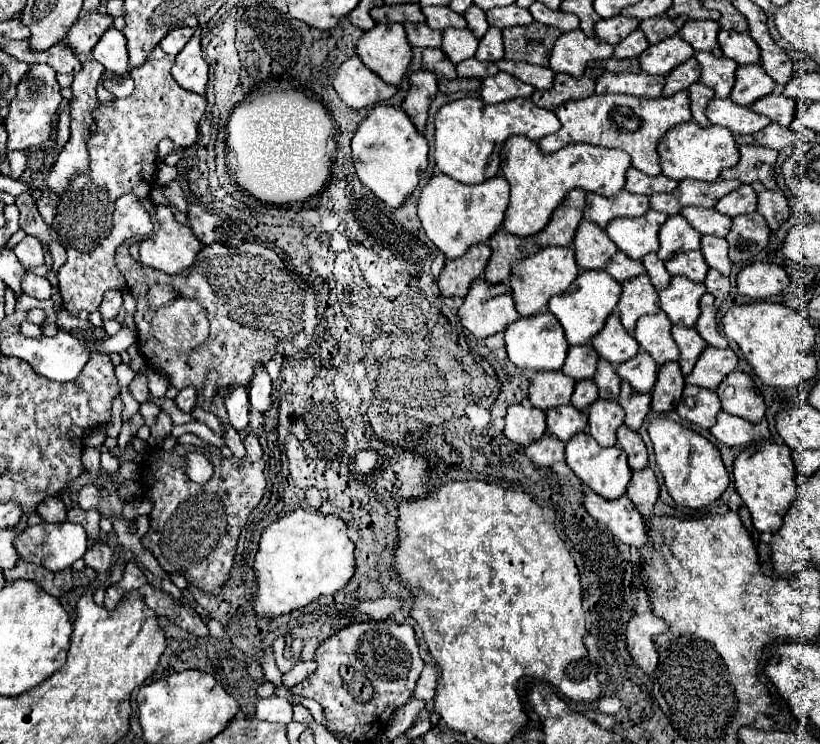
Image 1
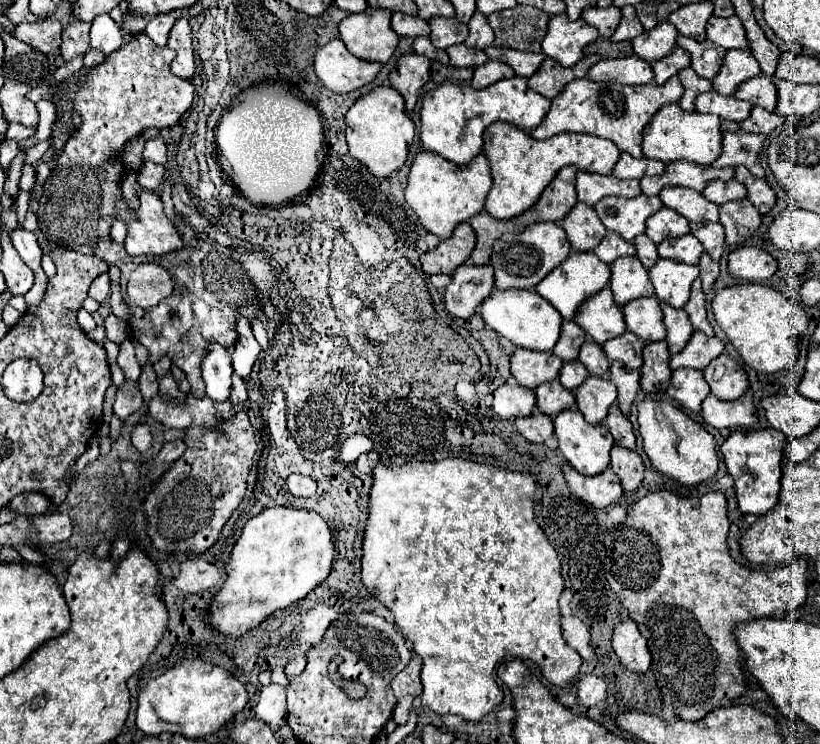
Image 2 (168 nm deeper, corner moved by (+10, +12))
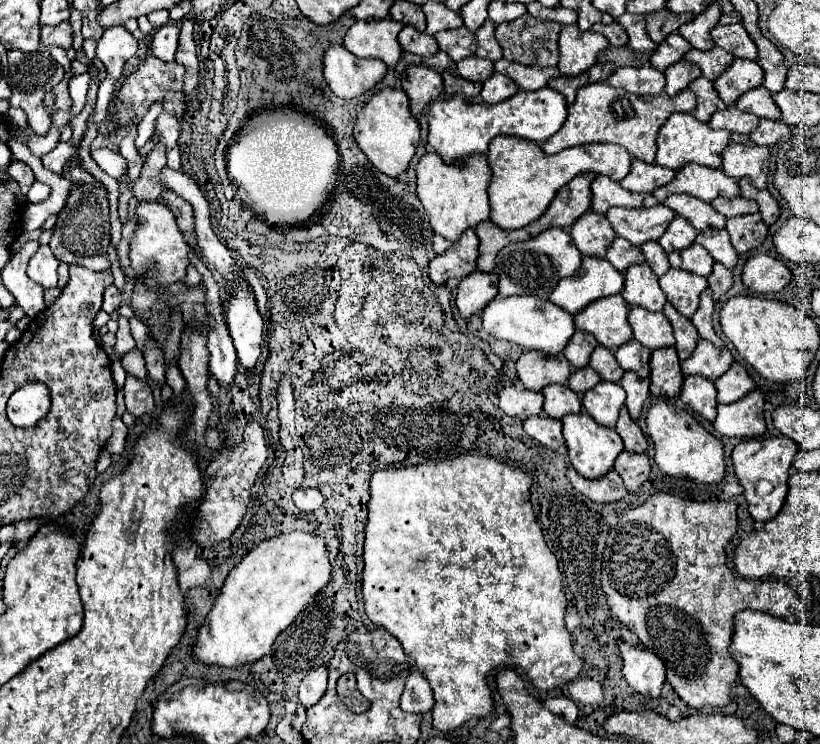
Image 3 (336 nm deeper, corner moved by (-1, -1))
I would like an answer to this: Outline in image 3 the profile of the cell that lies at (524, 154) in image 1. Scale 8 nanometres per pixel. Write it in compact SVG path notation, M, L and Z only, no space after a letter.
M496 136L490 142L488 164L492 168L492 182L488 196L492 204L490 220L502 230L516 230L534 222L550 206L556 192L574 176L584 172L604 174L620 182L630 172L630 154L618 144L584 144L572 146L558 154L544 154L538 144L516 136Z

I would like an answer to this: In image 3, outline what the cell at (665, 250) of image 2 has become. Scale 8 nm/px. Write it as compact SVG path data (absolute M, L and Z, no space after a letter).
M692 244L686 250L678 250L676 256L678 256L676 260L672 258L674 268L682 268L682 270L688 270L688 272L704 276L704 278L710 276L712 266L714 266L714 258L700 244Z

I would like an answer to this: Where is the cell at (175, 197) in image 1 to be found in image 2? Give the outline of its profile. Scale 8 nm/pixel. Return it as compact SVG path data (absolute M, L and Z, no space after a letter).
M145 161L137 173L137 183L143 187L143 189L151 189L155 191L161 183L163 183L163 173L165 173L165 167L159 165L159 163L151 163L151 161Z

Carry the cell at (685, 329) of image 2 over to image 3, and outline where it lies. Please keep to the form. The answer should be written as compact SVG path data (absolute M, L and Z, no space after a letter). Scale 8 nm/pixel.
M670 302L664 304L664 314L666 314L666 318L670 320L670 324L672 324L672 328L674 328L676 350L678 350L680 360L690 358L690 354L694 352L694 348L696 348L696 344L698 344L698 340L700 340L700 336L698 336L694 324L692 324L686 316L682 316L680 312L676 312L676 310L670 306Z

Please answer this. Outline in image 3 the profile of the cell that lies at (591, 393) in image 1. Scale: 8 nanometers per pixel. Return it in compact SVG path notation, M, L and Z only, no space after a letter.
M586 366L586 368L582 368L582 370L574 370L574 372L572 372L572 376L570 376L570 380L568 380L568 386L570 386L576 394L584 394L584 392L588 392L590 388L594 388L598 382L600 382L600 376L598 376L590 366Z

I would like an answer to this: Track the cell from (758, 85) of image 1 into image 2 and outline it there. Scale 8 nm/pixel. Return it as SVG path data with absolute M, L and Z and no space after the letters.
M731 49L725 53L723 65L713 77L713 89L721 95L733 95L743 81L757 77L759 73L759 63L749 49Z

